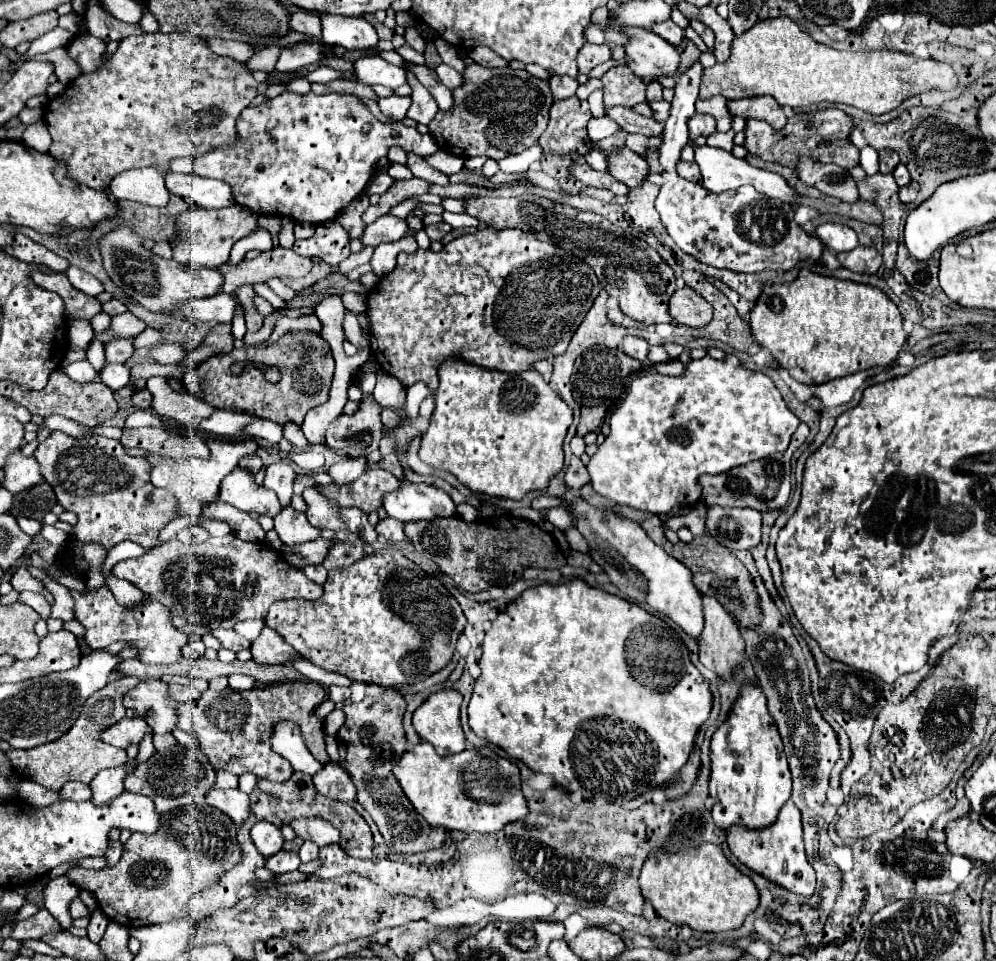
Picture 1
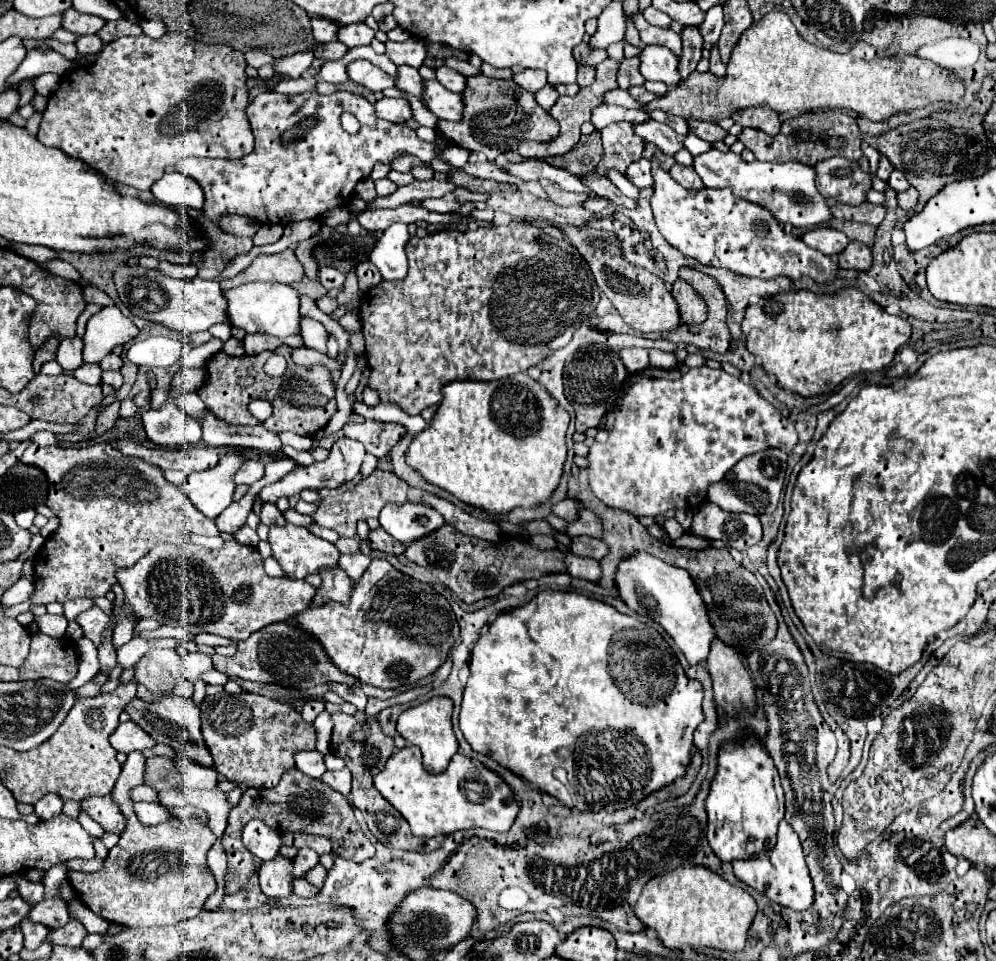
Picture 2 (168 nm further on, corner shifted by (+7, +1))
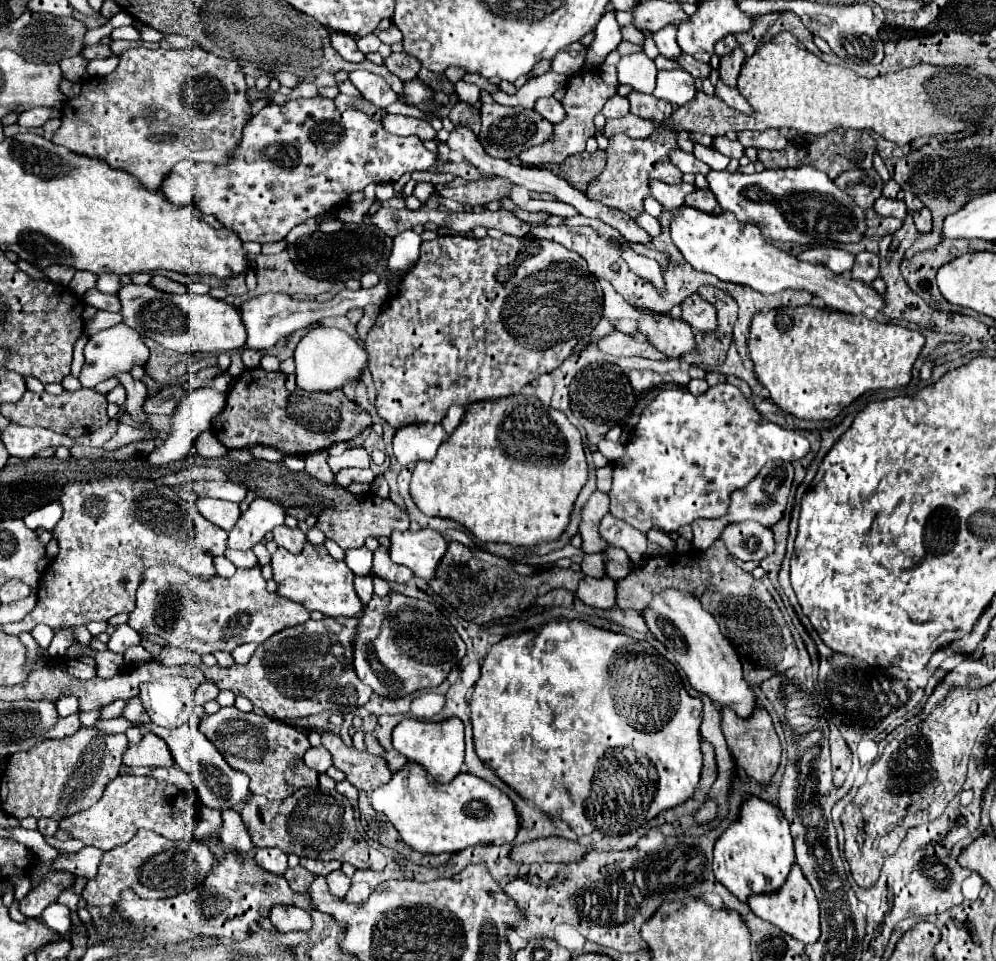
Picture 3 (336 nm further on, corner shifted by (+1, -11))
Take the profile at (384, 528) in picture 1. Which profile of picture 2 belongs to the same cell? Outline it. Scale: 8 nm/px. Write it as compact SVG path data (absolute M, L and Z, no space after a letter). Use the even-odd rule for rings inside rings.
M383 528L371 530L367 536L367 542L371 548L381 550L381 552L389 552L389 554L403 554L405 552L405 546L399 544L393 536L389 536Z

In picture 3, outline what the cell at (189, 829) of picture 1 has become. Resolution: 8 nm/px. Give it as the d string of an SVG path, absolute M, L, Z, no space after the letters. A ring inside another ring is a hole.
M139 830L131 842L103 854L97 878L87 882L81 896L89 906L115 906L123 888L131 888L143 898L169 898L203 882L213 864L213 854L199 840L173 842L155 832Z

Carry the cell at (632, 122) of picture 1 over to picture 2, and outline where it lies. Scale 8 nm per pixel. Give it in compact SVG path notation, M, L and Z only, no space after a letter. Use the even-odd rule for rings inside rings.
M647 120L647 122L633 122L633 130L637 136L645 138L647 142L655 144L659 150L663 150L665 154L673 156L677 150L681 150L679 142L677 142L677 134L673 128L669 128L663 122L655 122L655 120Z

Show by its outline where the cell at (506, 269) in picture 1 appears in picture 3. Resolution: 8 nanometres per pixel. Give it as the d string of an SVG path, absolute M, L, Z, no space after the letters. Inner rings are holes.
M441 234L435 240L427 240L427 242L421 244L421 258L417 260L417 264L403 278L397 296L393 296L385 304L385 308L379 314L379 318L375 320L373 328L367 332L365 350L369 354L369 372L371 372L375 388L377 388L377 400L375 400L377 414L385 422L389 422L393 428L401 428L401 426L417 424L417 422L439 424L445 418L445 412L449 410L449 406L453 406L453 404L465 404L467 406L467 404L475 404L475 402L481 402L481 400L497 400L497 398L519 394L519 390L525 384L529 384L531 380L539 378L545 372L555 370L573 352L577 342L593 332L593 328L597 326L601 316L603 316L603 290L601 290L599 282L595 280L595 276L591 276L591 272L587 268L587 262L579 254L567 250L565 246L561 246L557 242L527 240L527 238L515 238L515 236L509 236L509 234L501 236L499 240L493 240L489 236L475 238L475 236L465 236L465 234ZM467 322L475 324L475 326L479 326L479 324L485 326L483 340L475 338L475 336L473 336L473 340L461 336L465 332L463 326Z

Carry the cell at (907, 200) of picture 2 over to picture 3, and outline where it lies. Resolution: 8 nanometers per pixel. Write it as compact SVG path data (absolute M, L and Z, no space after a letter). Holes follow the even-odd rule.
M921 208L921 210L913 212L911 216L913 216L915 226L917 226L917 230L919 230L921 234L927 234L927 232L933 230L933 220L931 220L931 212L929 212L929 208Z

